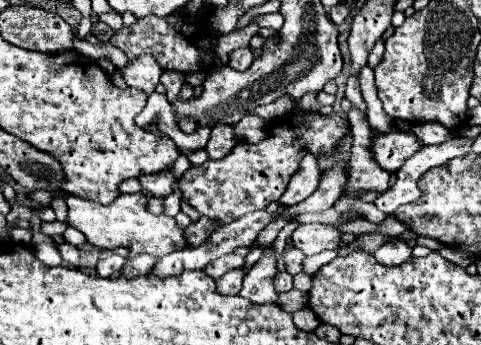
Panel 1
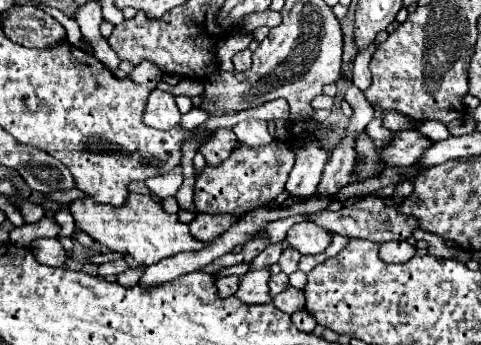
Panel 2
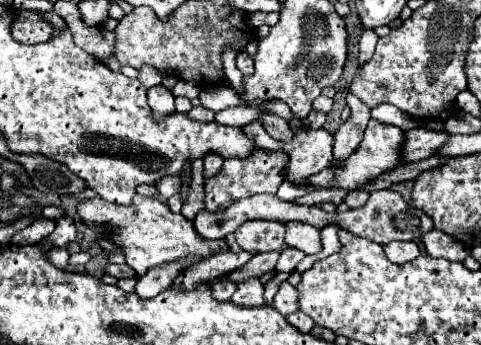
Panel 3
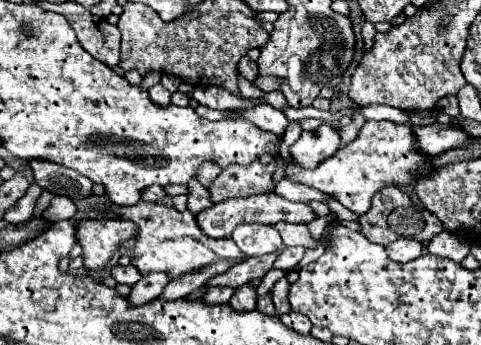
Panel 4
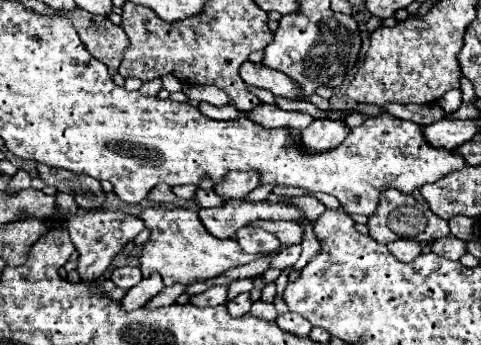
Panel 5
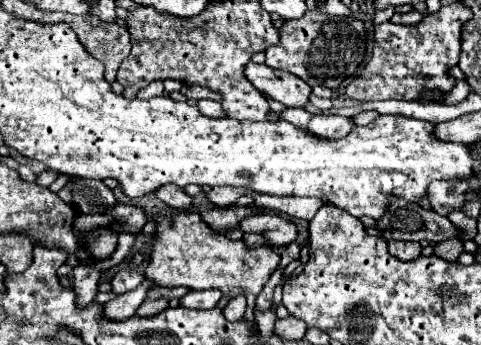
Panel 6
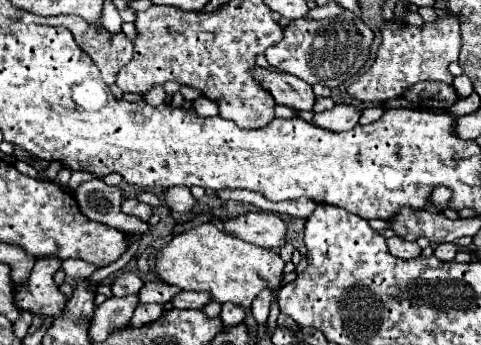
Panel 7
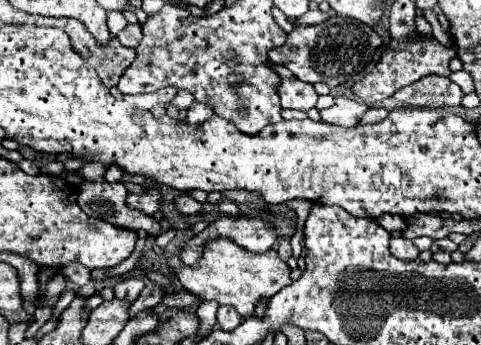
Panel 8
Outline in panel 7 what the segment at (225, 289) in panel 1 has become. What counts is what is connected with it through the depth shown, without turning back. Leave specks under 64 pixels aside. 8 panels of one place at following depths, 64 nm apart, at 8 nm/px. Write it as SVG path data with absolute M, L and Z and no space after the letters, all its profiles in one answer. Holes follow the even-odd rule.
M178 292L172 300L174 308L202 308L206 302L210 302L210 296L206 292Z

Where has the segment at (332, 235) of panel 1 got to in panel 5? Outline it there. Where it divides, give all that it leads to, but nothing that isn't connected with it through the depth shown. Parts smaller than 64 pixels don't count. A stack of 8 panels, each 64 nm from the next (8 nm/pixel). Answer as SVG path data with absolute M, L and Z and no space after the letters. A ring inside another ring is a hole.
M256 220L256 224L250 224L252 228L262 228L270 234L274 234L282 246L300 244L302 240L302 228L298 222L288 220Z

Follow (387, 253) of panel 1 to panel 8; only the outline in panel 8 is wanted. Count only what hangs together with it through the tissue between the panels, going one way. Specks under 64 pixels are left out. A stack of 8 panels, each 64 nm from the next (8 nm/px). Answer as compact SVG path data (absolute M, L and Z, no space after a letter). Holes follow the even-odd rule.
M394 236L390 240L390 252L392 256L400 258L400 260L416 260L418 258L418 250L412 244L412 240L404 238L404 236Z

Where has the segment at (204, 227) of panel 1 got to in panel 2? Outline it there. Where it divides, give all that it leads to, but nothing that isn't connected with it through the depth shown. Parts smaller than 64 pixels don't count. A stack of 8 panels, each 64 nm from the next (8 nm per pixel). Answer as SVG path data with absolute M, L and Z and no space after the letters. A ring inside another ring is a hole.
M198 212L196 218L190 222L190 232L192 232L192 236L196 236L196 240L212 242L216 236L222 236L240 218L244 218L244 214L240 214L240 216L212 216L212 214Z

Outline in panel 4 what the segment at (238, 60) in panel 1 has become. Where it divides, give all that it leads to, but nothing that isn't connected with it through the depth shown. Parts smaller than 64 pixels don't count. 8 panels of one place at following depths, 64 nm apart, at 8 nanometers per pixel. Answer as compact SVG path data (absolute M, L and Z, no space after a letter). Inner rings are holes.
M244 56L244 58L240 60L238 72L240 72L242 78L246 78L246 80L250 80L250 82L256 82L256 76L260 76L260 72L258 72L258 68L256 68L256 62L252 62L248 56Z

